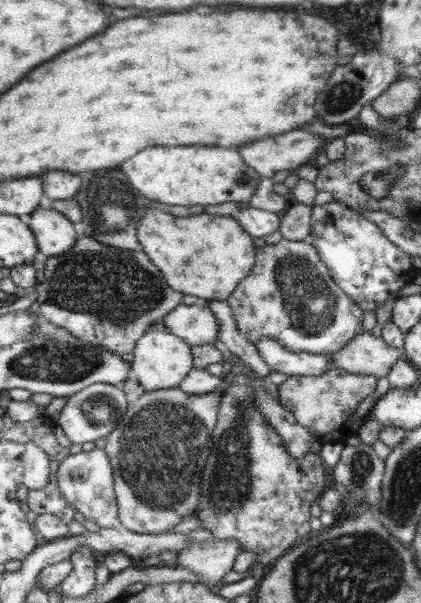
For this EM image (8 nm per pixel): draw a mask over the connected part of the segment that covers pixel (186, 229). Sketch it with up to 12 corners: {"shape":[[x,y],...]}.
{"shape":[[151,208],[138,228],[169,286],[228,300],[258,248],[232,214]]}

